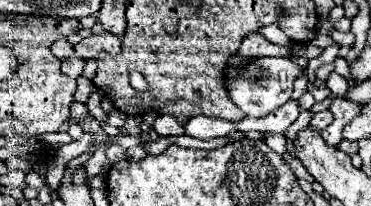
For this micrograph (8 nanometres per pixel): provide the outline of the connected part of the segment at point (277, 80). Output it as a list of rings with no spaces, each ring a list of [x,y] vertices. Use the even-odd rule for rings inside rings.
[[[261,57],[261,59],[255,59],[247,67],[241,67],[237,71],[233,65],[229,65],[225,69],[225,75],[227,75],[225,85],[229,89],[229,97],[245,115],[265,117],[289,101],[291,91],[293,91],[293,81],[297,79],[299,73],[303,73],[303,69],[297,67],[291,59]]]

